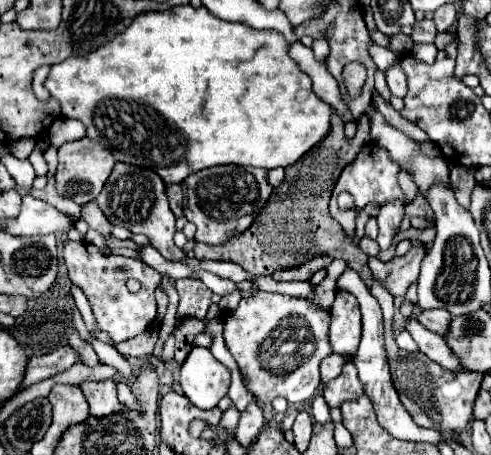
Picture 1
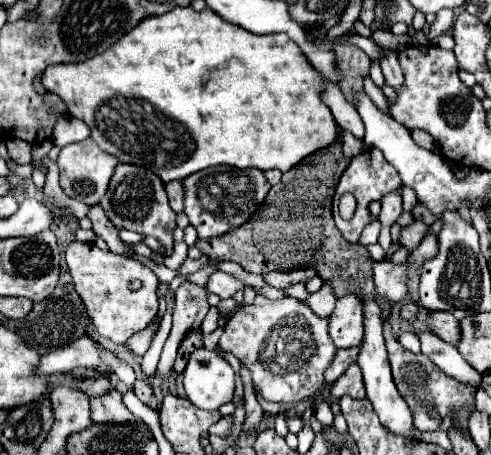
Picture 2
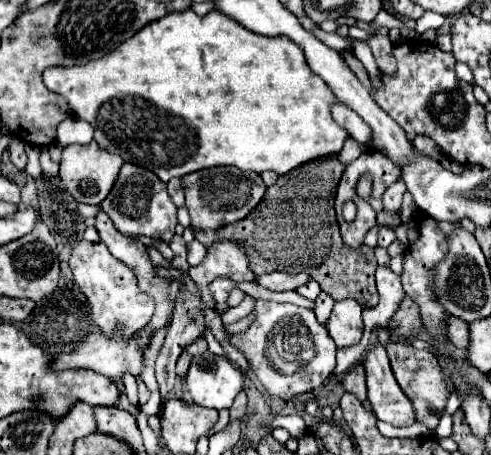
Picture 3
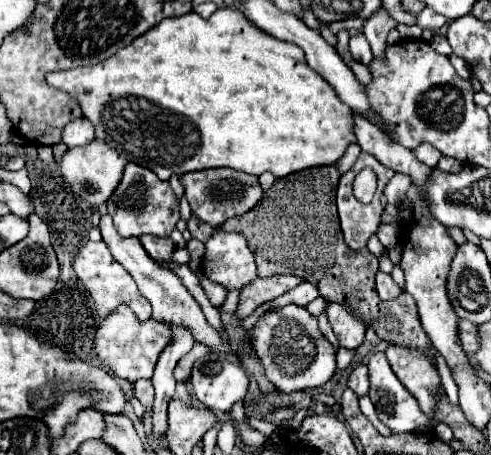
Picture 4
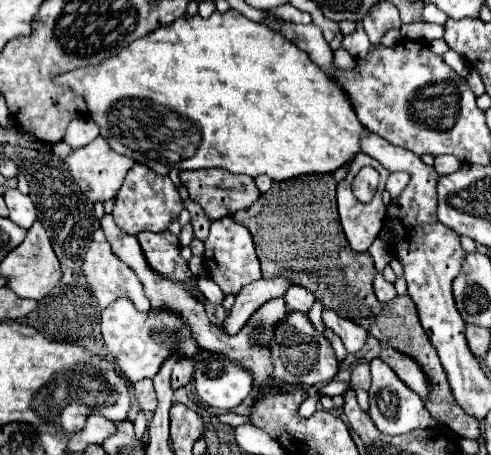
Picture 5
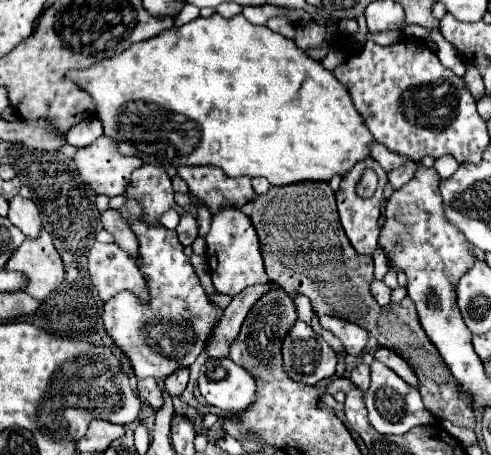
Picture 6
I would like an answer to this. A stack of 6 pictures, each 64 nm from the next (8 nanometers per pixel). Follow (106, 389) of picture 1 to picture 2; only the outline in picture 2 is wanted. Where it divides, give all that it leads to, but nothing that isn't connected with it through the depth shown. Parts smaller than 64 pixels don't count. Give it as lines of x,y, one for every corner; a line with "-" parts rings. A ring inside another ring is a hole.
110,386
110,390
100,396
90,396
90,408
92,422
136,422
114,386

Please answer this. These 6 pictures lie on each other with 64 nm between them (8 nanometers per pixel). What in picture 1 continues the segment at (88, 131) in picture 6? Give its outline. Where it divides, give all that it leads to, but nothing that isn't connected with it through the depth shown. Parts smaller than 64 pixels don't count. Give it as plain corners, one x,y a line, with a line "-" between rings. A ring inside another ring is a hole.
56,118
54,124
48,130
48,138
50,138
50,146
58,148
64,142
72,142
72,140
80,140
86,136
86,128
80,120
72,120
72,118

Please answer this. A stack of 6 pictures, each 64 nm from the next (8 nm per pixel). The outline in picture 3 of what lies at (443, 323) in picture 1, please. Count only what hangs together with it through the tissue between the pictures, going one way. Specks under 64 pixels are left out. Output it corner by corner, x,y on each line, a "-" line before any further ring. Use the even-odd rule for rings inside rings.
448,316
446,320
448,320
448,322
444,322
444,326
448,326
448,328
444,328
448,332
446,338
454,348
458,348
462,352
468,342
468,324
460,318
454,318
454,316

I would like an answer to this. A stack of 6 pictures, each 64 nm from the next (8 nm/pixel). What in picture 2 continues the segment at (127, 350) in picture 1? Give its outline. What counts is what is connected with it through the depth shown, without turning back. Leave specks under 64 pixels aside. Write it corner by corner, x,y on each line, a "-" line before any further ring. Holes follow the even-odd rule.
156,318
156,320
153,320
146,327
146,330
142,330
132,335
132,338
130,338
130,340
127,340
124,346
126,346
130,352
134,352
134,354
142,356
142,354
144,354
144,352
146,352
150,347
154,335
154,330
158,328
158,322
160,322
158,318

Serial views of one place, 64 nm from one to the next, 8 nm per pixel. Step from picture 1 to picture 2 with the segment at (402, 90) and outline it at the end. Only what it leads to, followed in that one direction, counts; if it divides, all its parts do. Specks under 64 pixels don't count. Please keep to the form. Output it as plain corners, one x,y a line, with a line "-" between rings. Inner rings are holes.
386,50
380,66
382,66
382,74
384,74
384,78
386,78
386,84
390,84
394,90
400,90
402,84
404,84
404,74
402,74
402,68
400,68
400,64
398,64
396,52

